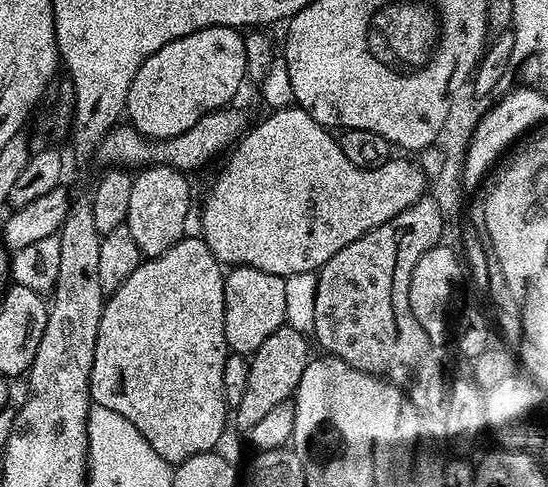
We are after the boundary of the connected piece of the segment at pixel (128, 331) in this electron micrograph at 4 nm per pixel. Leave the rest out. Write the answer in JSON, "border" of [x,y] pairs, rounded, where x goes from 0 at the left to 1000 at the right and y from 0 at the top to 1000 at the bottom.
{"border":[[[341,483],[330,495],[323,495],[312,511],[299,515],[299,524],[261,534],[234,565],[234,573],[226,575],[226,581],[219,581],[215,593],[192,612],[182,647],[182,680],[175,688],[175,729],[168,737],[166,825],[226,852],[226,860],[234,860],[234,869],[241,869],[241,877],[248,877],[248,885],[255,885],[255,893],[263,893],[263,901],[270,901],[270,910],[277,910],[277,926],[285,926],[285,934],[292,934],[301,947],[330,951],[350,934],[396,924],[400,920],[398,903],[403,901],[405,887],[412,881],[412,864],[416,873],[416,834],[409,819],[409,745],[416,731],[416,710],[409,688],[411,645],[409,552],[387,524],[387,515],[367,485]]]}

